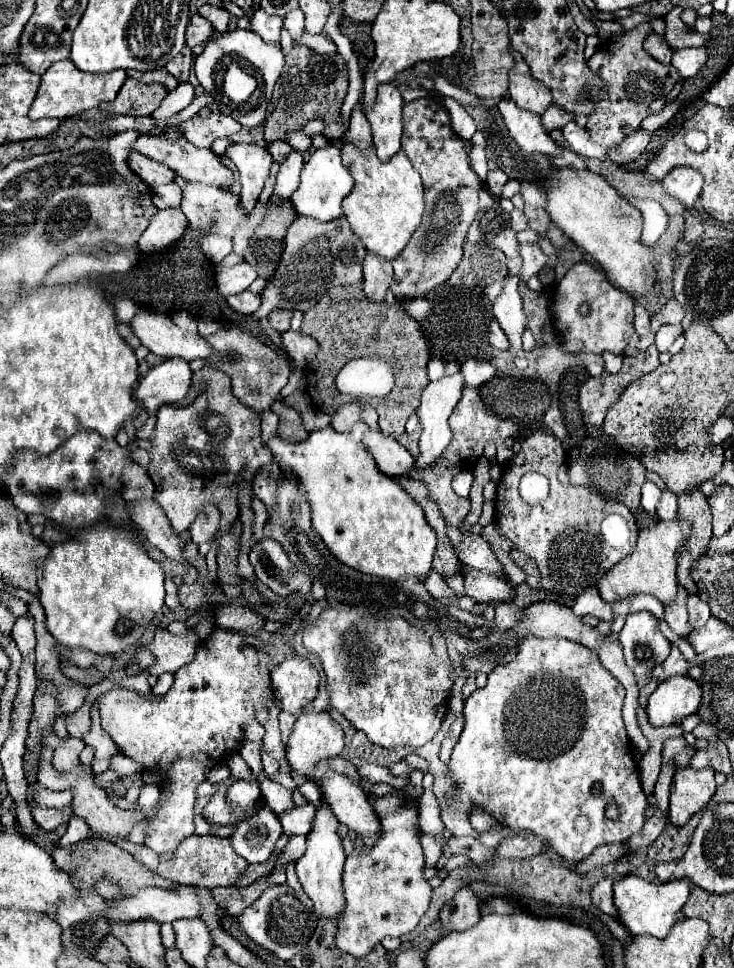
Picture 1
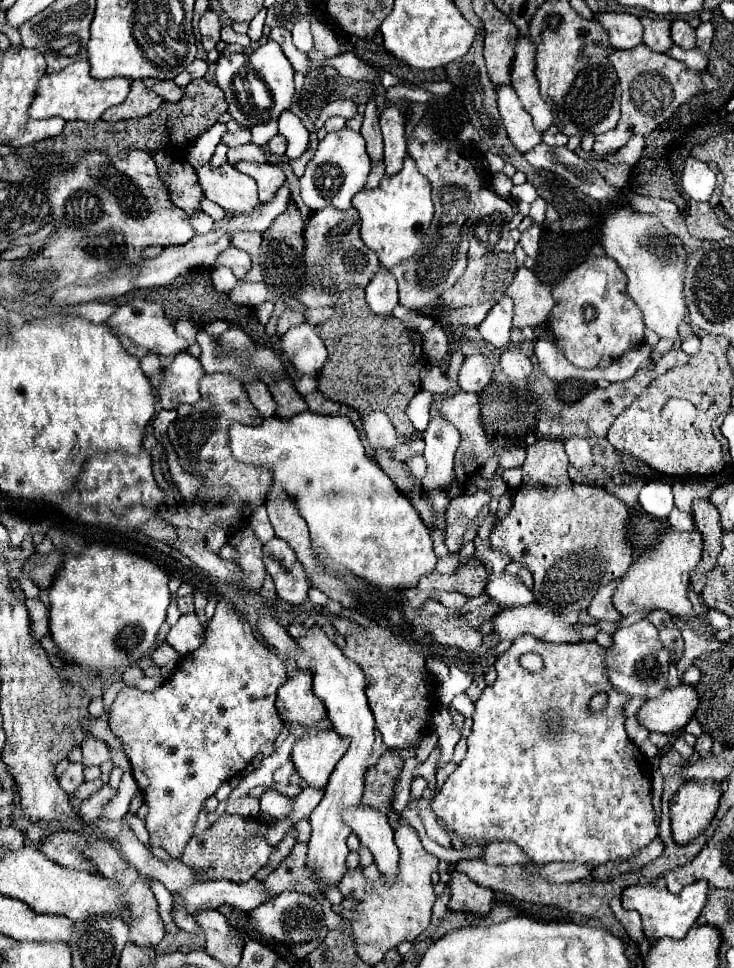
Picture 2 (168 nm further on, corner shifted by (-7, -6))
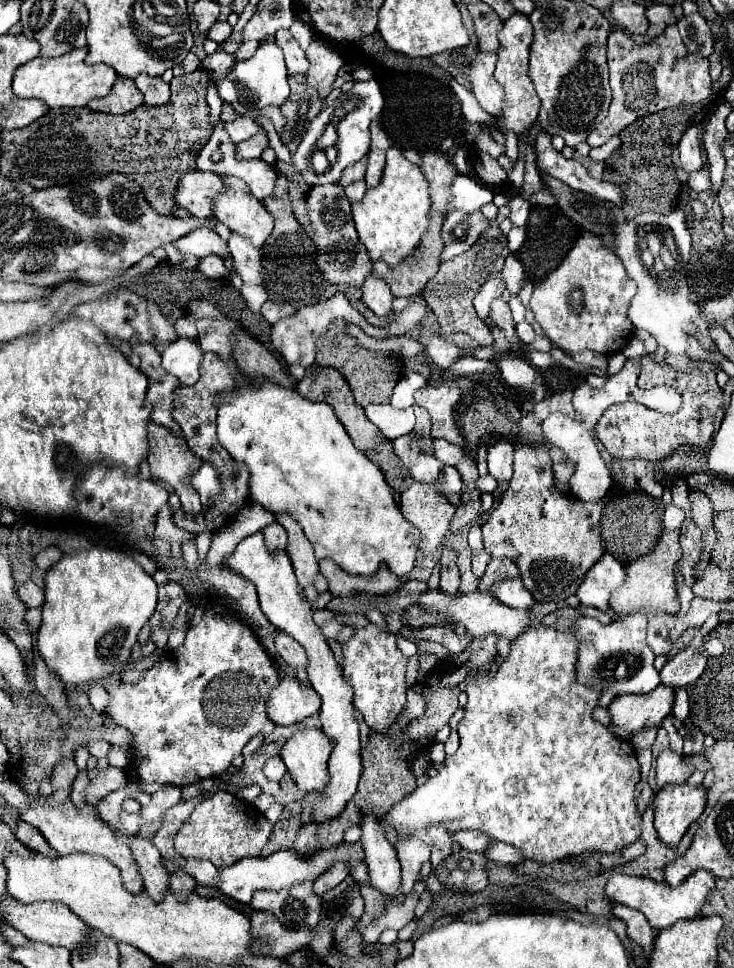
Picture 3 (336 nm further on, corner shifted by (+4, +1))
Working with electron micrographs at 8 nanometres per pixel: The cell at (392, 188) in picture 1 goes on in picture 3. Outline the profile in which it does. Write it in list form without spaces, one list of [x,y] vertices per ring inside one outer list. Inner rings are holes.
[[[391,147],[387,151],[381,183],[373,189],[367,189],[365,197],[359,203],[353,203],[351,209],[359,241],[369,251],[371,261],[381,259],[387,265],[395,267],[399,261],[413,253],[429,227],[429,183],[417,165],[407,161],[397,147]]]

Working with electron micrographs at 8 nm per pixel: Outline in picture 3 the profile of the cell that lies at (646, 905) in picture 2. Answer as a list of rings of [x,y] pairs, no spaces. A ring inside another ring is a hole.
[[[695,871],[693,875],[687,877],[685,883],[681,883],[677,887],[671,887],[667,883],[657,883],[657,881],[647,879],[647,877],[629,877],[623,873],[615,873],[607,881],[605,895],[613,903],[621,903],[621,905],[627,905],[631,909],[641,911],[649,919],[651,927],[661,931],[661,929],[675,925],[677,921],[697,917],[703,903],[707,901],[707,895],[713,891],[713,887],[715,887],[715,875],[709,871]]]

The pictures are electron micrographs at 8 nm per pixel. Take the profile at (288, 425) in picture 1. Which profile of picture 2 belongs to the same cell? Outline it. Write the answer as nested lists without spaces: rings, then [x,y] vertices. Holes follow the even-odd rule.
[[[284,378],[280,382],[270,382],[268,390],[270,390],[274,402],[278,404],[278,412],[276,412],[278,418],[290,420],[292,416],[308,410],[304,398],[294,390],[294,386],[290,384],[288,378]]]

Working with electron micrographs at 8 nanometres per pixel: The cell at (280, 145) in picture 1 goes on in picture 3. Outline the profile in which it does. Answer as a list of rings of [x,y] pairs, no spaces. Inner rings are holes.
[[[259,131],[259,133],[253,135],[251,139],[241,141],[241,143],[235,145],[235,149],[237,149],[237,159],[257,159],[257,157],[261,157],[261,153],[263,153],[265,147],[269,147],[269,143],[267,143],[267,133],[265,133],[265,131]]]

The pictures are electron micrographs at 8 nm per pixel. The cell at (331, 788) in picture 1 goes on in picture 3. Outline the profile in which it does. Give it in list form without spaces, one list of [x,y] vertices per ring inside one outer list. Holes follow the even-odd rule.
[[[363,817],[361,829],[361,843],[365,847],[371,885],[385,895],[393,895],[401,887],[401,863],[397,861],[397,853],[381,831],[377,819]]]

